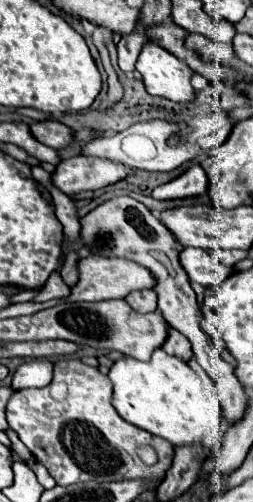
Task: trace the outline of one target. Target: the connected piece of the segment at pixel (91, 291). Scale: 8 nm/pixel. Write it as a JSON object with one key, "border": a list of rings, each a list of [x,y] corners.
{"border":[[[88,256],[80,260],[80,280],[72,288],[72,294],[66,298],[66,302],[100,302],[100,300],[112,300],[112,298],[126,298],[134,290],[152,290],[156,286],[156,280],[152,278],[152,272],[132,260],[126,258],[104,258],[104,256]]]}

